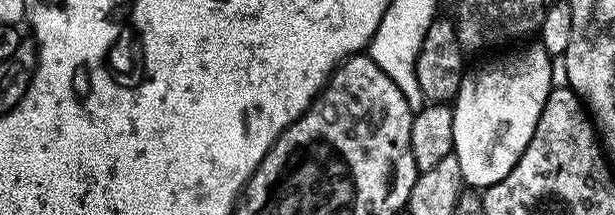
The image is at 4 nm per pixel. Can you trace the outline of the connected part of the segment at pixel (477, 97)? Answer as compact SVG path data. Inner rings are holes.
M534 46L515 56L506 56L503 60L494 60L491 64L484 65L474 77L470 77L470 74L463 75L458 95L452 101L452 155L460 162L462 179L471 189L485 190L503 180L524 154L528 142L532 142L536 122L540 122L540 114L544 110L544 102L556 84L554 64L555 61L541 46Z

